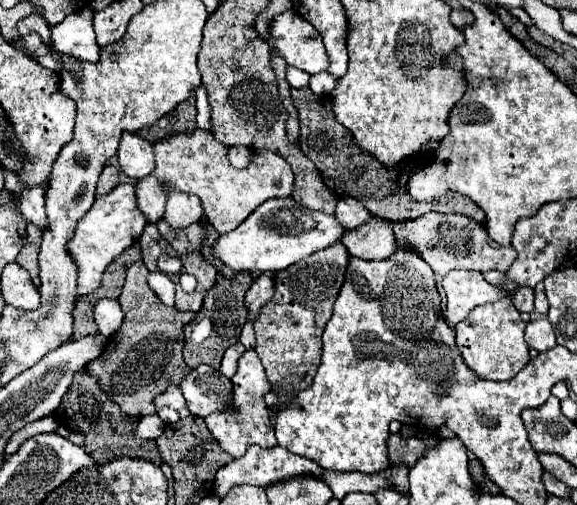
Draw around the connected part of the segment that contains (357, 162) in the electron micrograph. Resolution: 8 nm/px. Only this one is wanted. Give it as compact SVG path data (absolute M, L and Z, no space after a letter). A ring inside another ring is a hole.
M290 88L292 94L292 102L298 110L298 120L300 120L300 138L298 138L298 146L300 150L314 162L314 166L318 168L318 172L322 176L328 176L330 180L336 182L334 192L338 196L352 196L358 198L374 216L382 216L388 218L392 222L404 222L404 220L412 220L418 218L426 212L458 212L458 214L466 214L478 222L484 222L484 212L470 202L468 198L462 196L454 196L454 198L442 198L440 202L432 202L432 204L420 204L410 200L408 190L406 190L406 178L410 178L412 172L416 172L418 168L422 168L424 164L428 164L432 158L430 154L416 154L412 158L406 158L404 162L400 162L394 168L386 168L382 164L378 164L374 158L370 158L370 154L366 154L352 138L352 134L342 128L336 118L334 112L330 108L330 96L318 96L314 94L310 88Z

